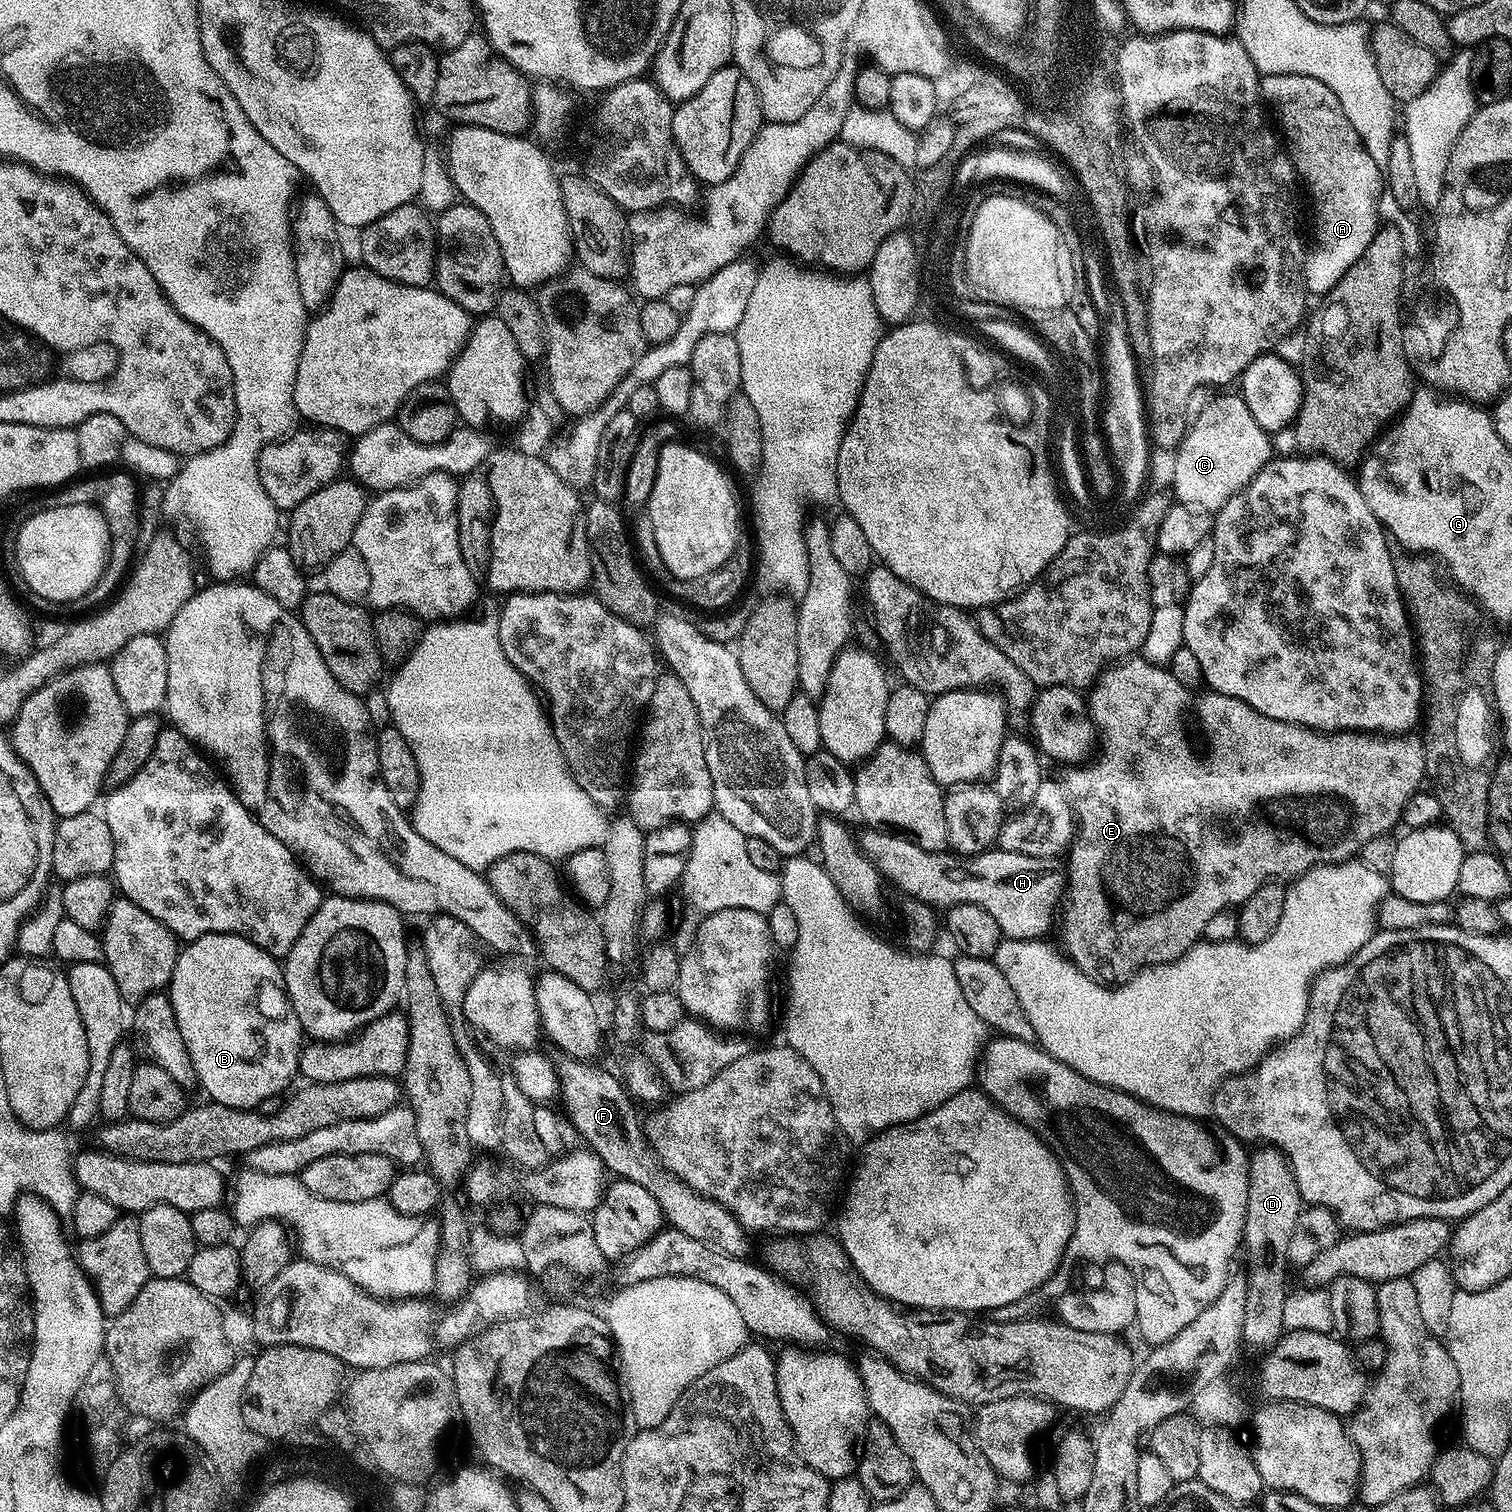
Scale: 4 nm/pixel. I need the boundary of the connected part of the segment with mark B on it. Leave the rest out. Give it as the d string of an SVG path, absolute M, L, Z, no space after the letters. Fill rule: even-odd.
M215 932L185 943L179 949L176 957L176 965L174 966L174 974L170 985L170 995L174 1006L174 1014L178 1018L178 1030L182 1030L182 1042L186 1042L186 1050L190 1054L190 1062L196 1071L199 1087L201 1089L204 1087L208 1091L207 1099L209 1101L222 1106L230 1106L231 1108L256 1110L259 1109L264 1099L281 1095L285 1091L283 1088L291 1082L292 1075L294 1077L297 1075L300 1066L300 1053L302 1051L302 1043L300 1044L302 1029L298 1022L298 1014L292 1009L292 1001L289 1000L288 994L284 990L284 973L277 957L272 956L266 950L262 950L254 942L250 942L241 936Z

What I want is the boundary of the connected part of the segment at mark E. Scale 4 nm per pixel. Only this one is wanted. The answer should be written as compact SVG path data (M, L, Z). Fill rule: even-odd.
M1129 658L1105 668L1090 689L1092 697L1089 695L1086 700L1086 708L1096 725L1102 748L1104 744L1104 753L1097 764L1077 767L1069 771L1072 773L1066 779L1068 797L1072 799L1078 827L1066 856L1066 876L1070 883L1062 908L1063 947L1077 968L1105 986L1123 984L1125 980L1131 980L1139 969L1177 960L1203 937L1206 924L1214 914L1244 904L1246 898L1258 890L1258 886L1269 882L1291 882L1318 864L1338 864L1353 859L1362 846L1370 842L1370 838L1387 836L1395 824L1401 823L1403 807L1415 792L1421 791L1426 780L1420 768L1408 768L1408 764L1412 764L1412 756L1420 756L1420 751L1424 749L1423 739L1419 735L1316 732L1312 728L1266 718L1266 714L1258 714L1246 706L1246 702L1221 692L1204 690L1200 694L1192 705L1188 705L1188 699L1194 696L1193 689L1182 686L1182 682L1178 682L1178 678L1174 678L1167 667L1149 664L1143 658ZM1380 764L1404 764L1404 768L1380 768ZM1288 768L1316 768L1316 772L1300 772L1300 776L1316 776L1316 780L1284 780L1284 776L1292 776ZM1348 776L1364 776L1364 780L1348 780ZM1256 800L1264 800L1264 808L1260 808L1260 812L1264 812L1264 816L1268 816L1268 812L1276 812L1272 820L1276 820L1276 824L1284 824L1284 828L1256 828L1256 844L1252 844L1252 824L1256 824L1256 808L1252 808L1252 804L1256 804ZM1260 832L1264 832L1264 840L1268 840L1268 844L1260 844Z

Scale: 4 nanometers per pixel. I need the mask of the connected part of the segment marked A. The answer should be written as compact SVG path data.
M1298 74L1261 75L1260 94L1263 103L1271 111L1272 108L1276 111L1275 123L1279 135L1292 158L1303 191L1305 188L1312 199L1313 244L1308 257L1302 260L1302 284L1309 293L1326 294L1340 281L1342 274L1346 274L1346 270L1350 270L1350 266L1354 266L1354 262L1366 254L1366 246L1370 246L1374 234L1381 227L1380 195L1385 195L1386 192L1384 173L1374 158L1370 158L1366 146L1356 133L1354 121L1346 118L1346 110L1342 110L1338 94L1334 94L1334 90L1330 90L1324 80Z

